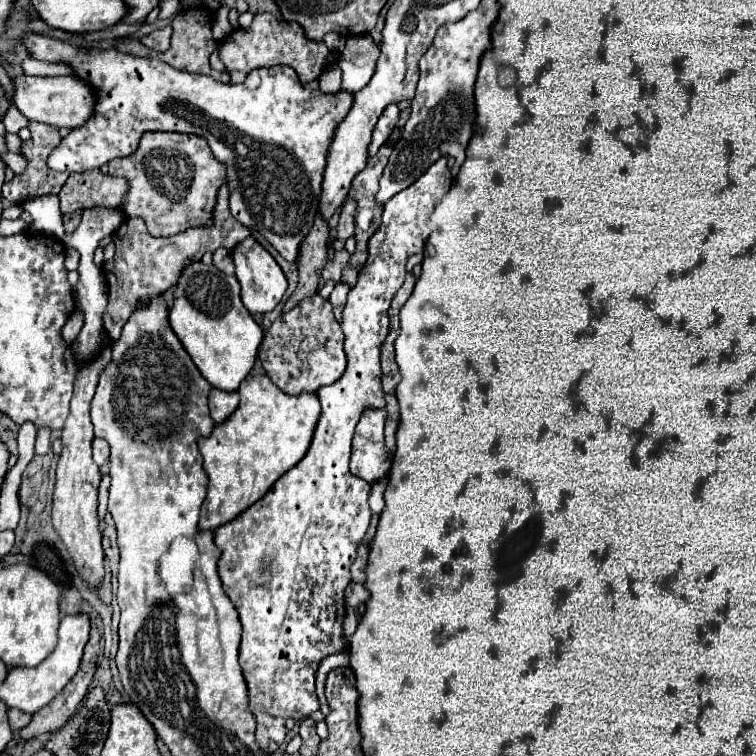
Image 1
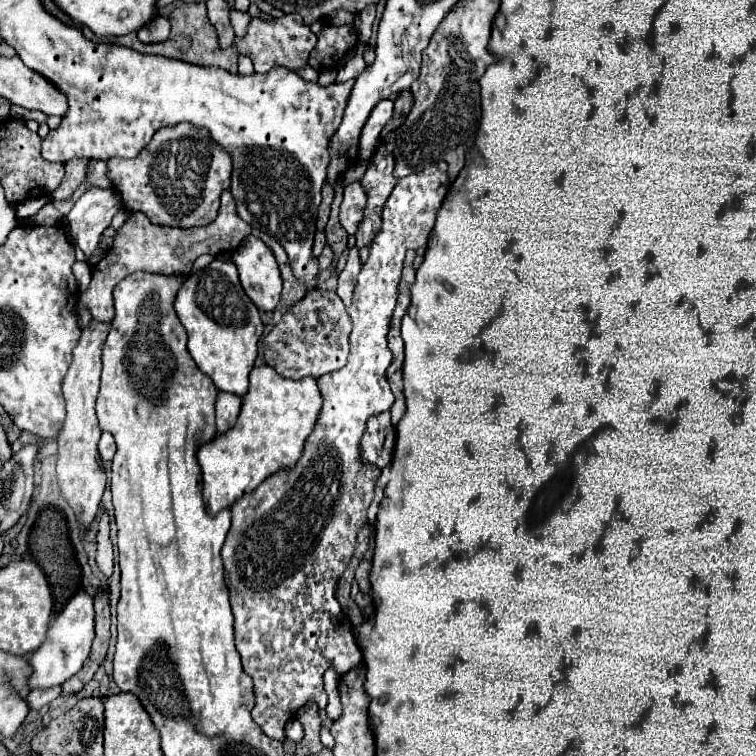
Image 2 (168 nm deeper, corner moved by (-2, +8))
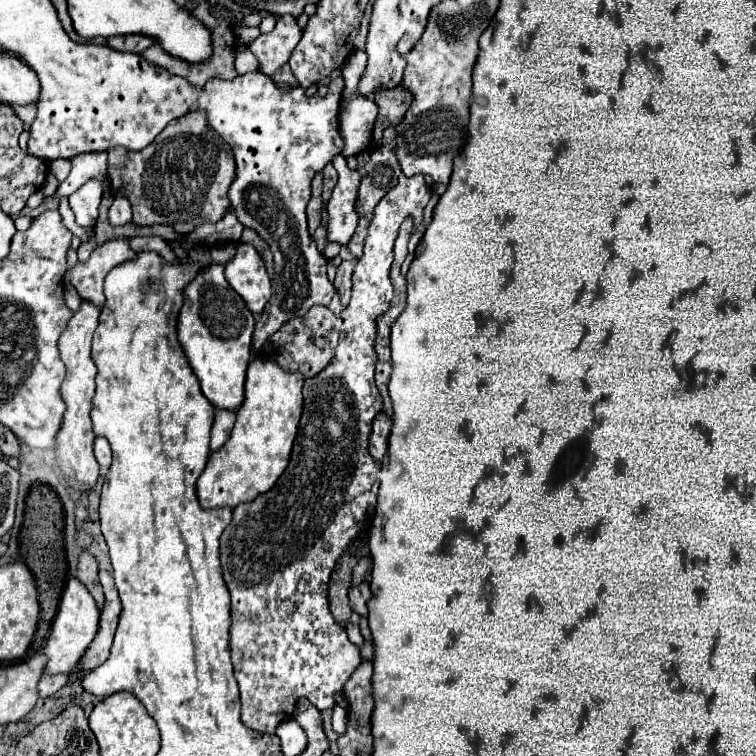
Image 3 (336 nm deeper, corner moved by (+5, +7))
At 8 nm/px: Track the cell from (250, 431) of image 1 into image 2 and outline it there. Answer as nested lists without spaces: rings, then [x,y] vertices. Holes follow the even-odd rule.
[[[269,366],[253,368],[249,374],[249,390],[243,396],[243,406],[237,424],[211,442],[205,442],[196,452],[203,470],[203,498],[207,512],[215,516],[219,510],[233,506],[245,494],[251,494],[273,472],[295,466],[301,458],[305,440],[311,436],[321,414],[323,396],[315,378],[287,380]]]

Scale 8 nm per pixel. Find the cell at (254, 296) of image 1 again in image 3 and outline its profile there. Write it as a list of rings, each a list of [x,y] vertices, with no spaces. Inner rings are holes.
[[[238,243],[234,259],[226,265],[226,281],[258,317],[272,295],[272,285],[264,261],[252,245]]]

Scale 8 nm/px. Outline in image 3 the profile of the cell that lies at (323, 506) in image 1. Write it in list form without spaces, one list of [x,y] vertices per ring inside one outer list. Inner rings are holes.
[[[400,175],[398,185],[392,187],[376,205],[374,219],[370,223],[370,233],[364,245],[364,255],[358,259],[358,265],[352,275],[354,285],[350,303],[336,319],[336,325],[340,325],[340,343],[336,347],[334,359],[318,375],[304,381],[304,411],[298,427],[298,437],[292,449],[294,457],[268,493],[258,495],[252,503],[244,503],[234,509],[232,523],[220,537],[220,561],[224,581],[232,597],[230,647],[234,675],[240,685],[242,723],[260,733],[272,735],[276,731],[276,725],[280,725],[280,721],[292,715],[296,701],[302,697],[310,699],[310,703],[320,711],[330,709],[334,705],[334,695],[342,691],[344,683],[362,663],[360,649],[348,641],[344,627],[340,627],[330,615],[328,581],[338,557],[346,553],[350,543],[362,533],[372,501],[370,475],[376,469],[376,461],[368,455],[368,439],[372,431],[372,421],[382,411],[380,391],[374,383],[374,337],[376,319],[388,309],[394,293],[388,277],[394,239],[400,229],[400,223],[408,215],[416,221],[416,225],[422,221],[422,211],[428,199],[430,189],[424,183],[424,175]]]

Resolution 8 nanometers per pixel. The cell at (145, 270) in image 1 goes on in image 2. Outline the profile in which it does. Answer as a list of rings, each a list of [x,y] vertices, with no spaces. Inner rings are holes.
[[[229,190],[221,194],[221,208],[219,216],[215,222],[203,228],[163,228],[163,226],[153,226],[143,212],[129,212],[125,224],[117,230],[113,250],[105,254],[105,258],[95,264],[93,274],[91,274],[91,284],[85,290],[85,296],[81,298],[79,306],[89,310],[93,320],[99,322],[111,322],[115,318],[115,306],[113,306],[113,288],[127,278],[129,274],[143,270],[149,274],[183,274],[187,276],[191,272],[193,262],[201,254],[213,254],[217,256],[219,252],[233,252],[245,236],[251,234],[251,228],[247,222],[243,222],[237,212],[235,212],[235,200]]]

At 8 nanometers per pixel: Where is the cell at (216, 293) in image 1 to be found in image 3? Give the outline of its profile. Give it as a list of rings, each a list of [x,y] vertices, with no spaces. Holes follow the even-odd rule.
[[[208,265],[184,291],[184,307],[178,317],[178,339],[188,355],[204,397],[218,409],[236,411],[244,401],[244,373],[250,359],[254,317],[224,279],[224,267]]]

